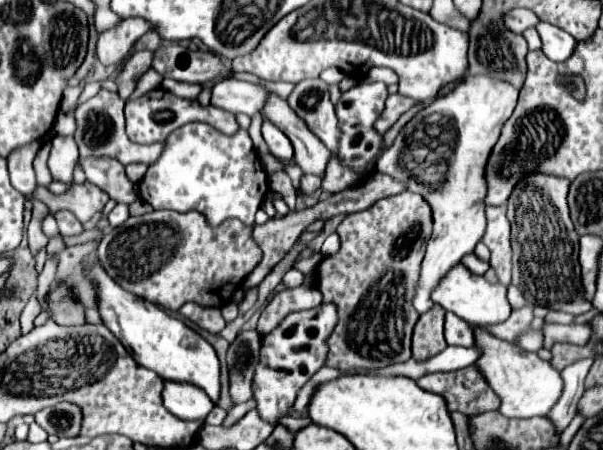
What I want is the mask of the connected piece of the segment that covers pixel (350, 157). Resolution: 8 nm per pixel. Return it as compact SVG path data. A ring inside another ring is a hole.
M361 82L355 88L351 88L349 92L341 94L341 100L335 106L337 118L339 118L339 128L341 128L341 142L339 142L339 156L343 160L345 166L355 166L355 170L359 170L363 174L367 162L375 156L379 156L381 150L381 134L375 134L375 118L379 118L379 114L383 112L387 100L387 86L383 86L383 82Z

